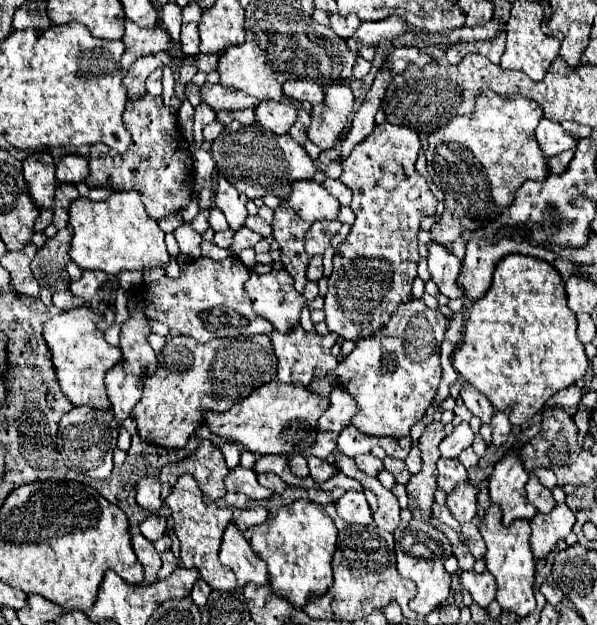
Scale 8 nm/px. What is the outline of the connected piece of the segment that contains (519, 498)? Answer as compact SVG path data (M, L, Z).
M505 455L491 473L491 501L503 511L503 523L509 525L515 519L531 519L537 509L527 501L525 483L529 475L523 463L515 455Z

